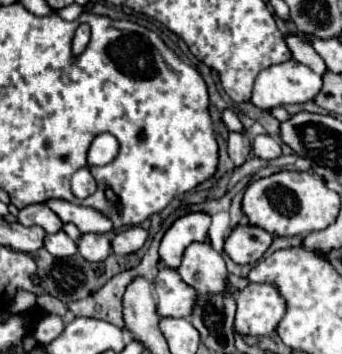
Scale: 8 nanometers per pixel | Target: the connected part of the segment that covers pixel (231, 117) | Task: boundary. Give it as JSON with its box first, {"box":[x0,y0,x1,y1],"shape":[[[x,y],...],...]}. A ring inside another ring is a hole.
{"box":[223,109,245,133],"shape":[[[231,109],[223,111],[223,121],[225,121],[225,125],[229,127],[229,131],[235,131],[235,133],[245,133],[245,129],[243,129],[243,125],[241,125],[239,117],[237,117]]]}

